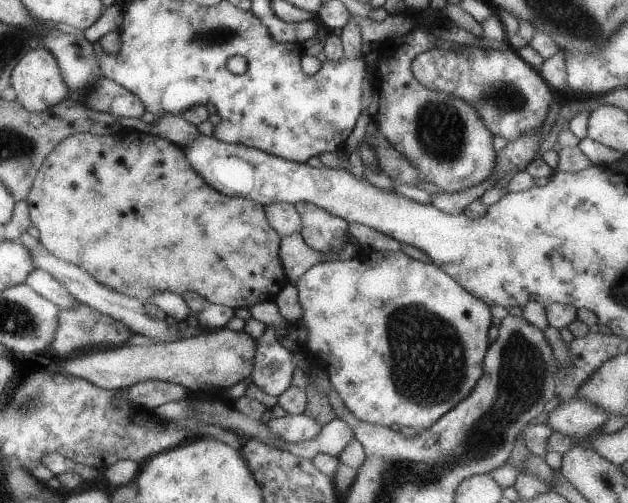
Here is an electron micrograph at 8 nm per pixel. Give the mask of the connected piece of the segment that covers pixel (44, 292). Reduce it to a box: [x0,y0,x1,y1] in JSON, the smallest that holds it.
[24,268,79,310]

